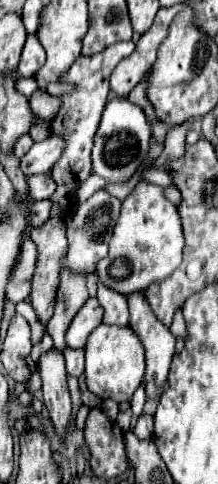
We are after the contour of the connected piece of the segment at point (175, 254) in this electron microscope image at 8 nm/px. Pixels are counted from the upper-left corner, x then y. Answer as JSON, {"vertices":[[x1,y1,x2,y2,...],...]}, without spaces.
{"vertices":[[138,182,132,194,122,202,122,212,110,240,110,250,104,260,98,262,98,276,104,286,120,292,132,294,142,292,156,280,170,276,182,262,182,224,178,208,164,196,164,188,150,182]]}

